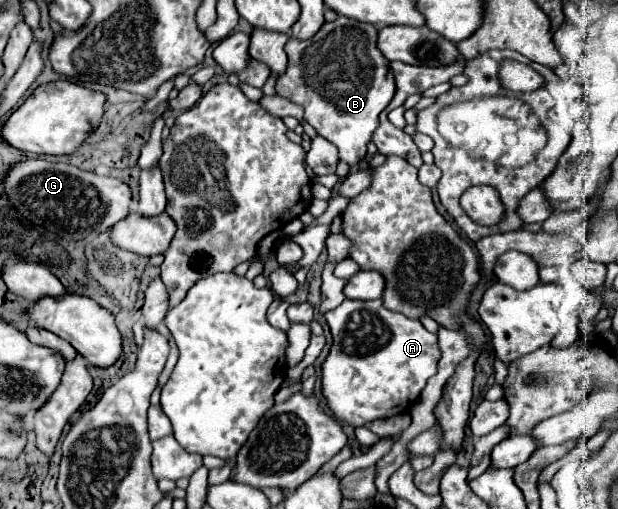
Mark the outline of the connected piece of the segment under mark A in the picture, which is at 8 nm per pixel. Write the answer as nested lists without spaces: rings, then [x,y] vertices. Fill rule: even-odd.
[[[344,299],[324,317],[334,343],[322,365],[322,395],[332,413],[354,427],[408,413],[426,381],[436,375],[440,361],[436,333],[426,331],[418,319],[386,309],[382,299]]]

